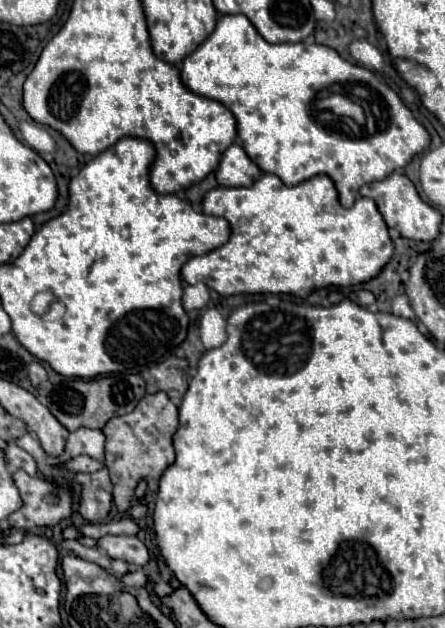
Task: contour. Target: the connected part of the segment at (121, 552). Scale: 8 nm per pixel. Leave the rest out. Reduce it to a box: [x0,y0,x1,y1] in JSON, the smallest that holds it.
[99,536,151,566]

